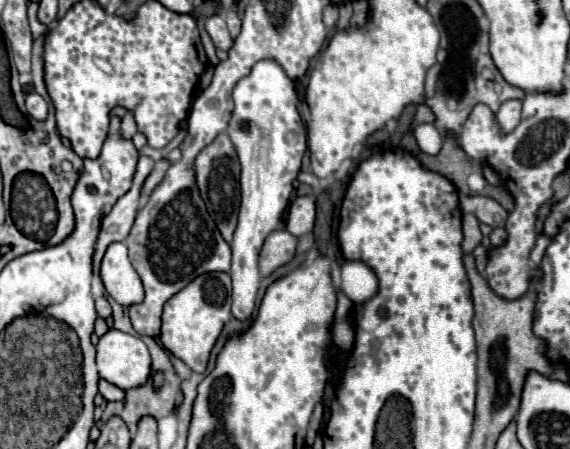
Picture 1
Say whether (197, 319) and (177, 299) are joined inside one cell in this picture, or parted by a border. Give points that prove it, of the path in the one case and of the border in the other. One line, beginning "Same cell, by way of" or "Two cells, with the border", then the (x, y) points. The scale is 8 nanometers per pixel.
Same cell, by way of (188, 316)

